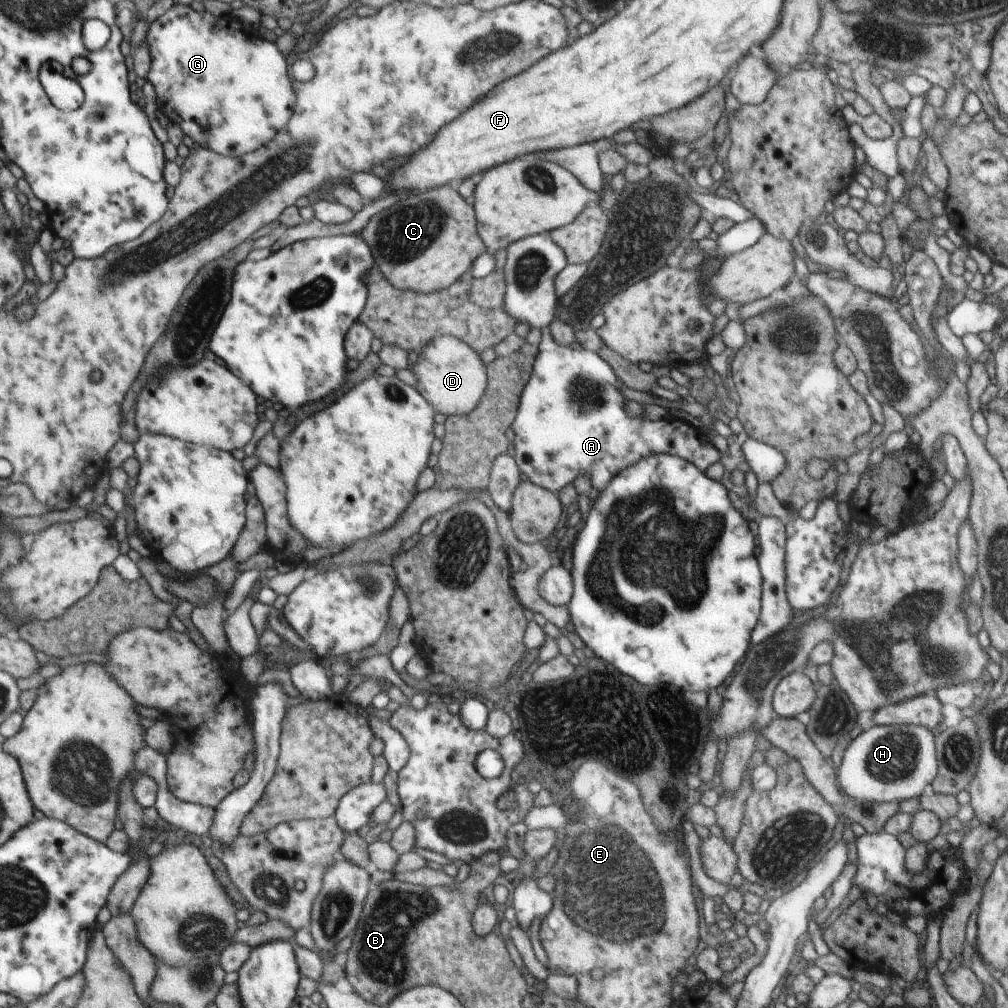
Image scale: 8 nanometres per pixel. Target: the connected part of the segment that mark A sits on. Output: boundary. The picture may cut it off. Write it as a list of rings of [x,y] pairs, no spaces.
[[[549,326],[541,332],[533,371],[521,392],[517,413],[511,424],[515,434],[513,459],[528,480],[550,492],[558,493],[581,472],[588,472],[591,484],[600,492],[616,473],[648,455],[676,455],[704,472],[708,466],[720,460],[722,454],[698,427],[689,426],[682,419],[672,416],[653,422],[628,413],[630,404],[618,391],[620,383],[623,383],[615,377],[610,365],[597,352],[582,348],[572,350],[556,344],[550,335]]]

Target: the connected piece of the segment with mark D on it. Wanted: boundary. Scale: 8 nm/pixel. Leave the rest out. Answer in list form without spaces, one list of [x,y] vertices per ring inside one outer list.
[[[444,335],[427,342],[418,356],[416,366],[412,368],[418,377],[414,388],[428,401],[434,412],[447,416],[472,412],[487,391],[487,368],[479,354],[464,341],[452,335]]]

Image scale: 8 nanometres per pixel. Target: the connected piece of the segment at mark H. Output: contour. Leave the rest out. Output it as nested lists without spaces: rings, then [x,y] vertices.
[[[902,724],[902,725],[876,725],[869,730],[862,731],[847,747],[843,754],[840,766],[836,768],[837,781],[839,789],[844,794],[845,798],[854,798],[860,802],[868,803],[900,803],[903,800],[910,800],[916,796],[920,797],[926,793],[930,786],[933,784],[933,780],[937,775],[937,758],[936,758],[936,731],[928,730],[926,726],[919,726],[914,724]]]

